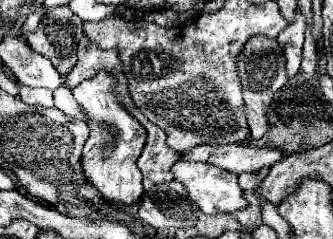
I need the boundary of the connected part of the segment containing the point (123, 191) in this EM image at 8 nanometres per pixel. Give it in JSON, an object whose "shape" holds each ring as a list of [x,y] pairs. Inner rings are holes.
{"shape":[[[102,70],[94,78],[88,78],[74,88],[74,98],[86,110],[88,126],[92,130],[82,150],[82,168],[88,176],[88,182],[94,184],[108,202],[118,206],[132,206],[138,204],[140,196],[144,194],[142,172],[138,170],[136,160],[140,158],[146,144],[146,128],[126,112],[116,96],[116,84],[118,78],[112,72]]]}

